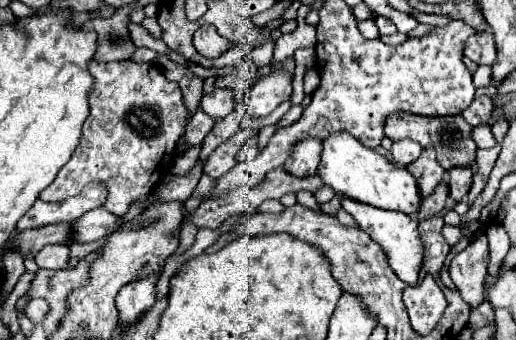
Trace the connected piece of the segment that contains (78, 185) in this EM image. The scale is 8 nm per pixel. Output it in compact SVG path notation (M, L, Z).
M92 60L88 62L88 70L94 84L88 92L90 116L82 126L80 142L56 180L38 198L62 202L80 194L88 182L100 180L110 188L106 210L124 216L130 202L146 198L162 182L162 172L168 170L176 142L184 134L188 112L180 86L166 80L156 64L138 64L134 60L98 64Z

